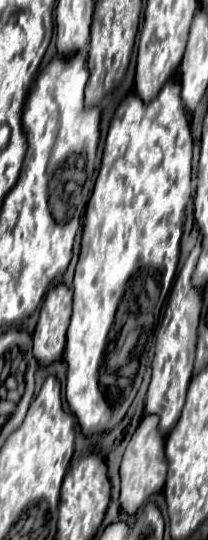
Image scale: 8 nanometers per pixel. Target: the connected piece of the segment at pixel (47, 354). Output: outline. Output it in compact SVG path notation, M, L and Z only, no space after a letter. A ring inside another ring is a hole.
M58 285L46 293L40 309L40 319L34 331L34 357L40 365L50 365L62 359L66 347L66 329L72 315L72 291Z

